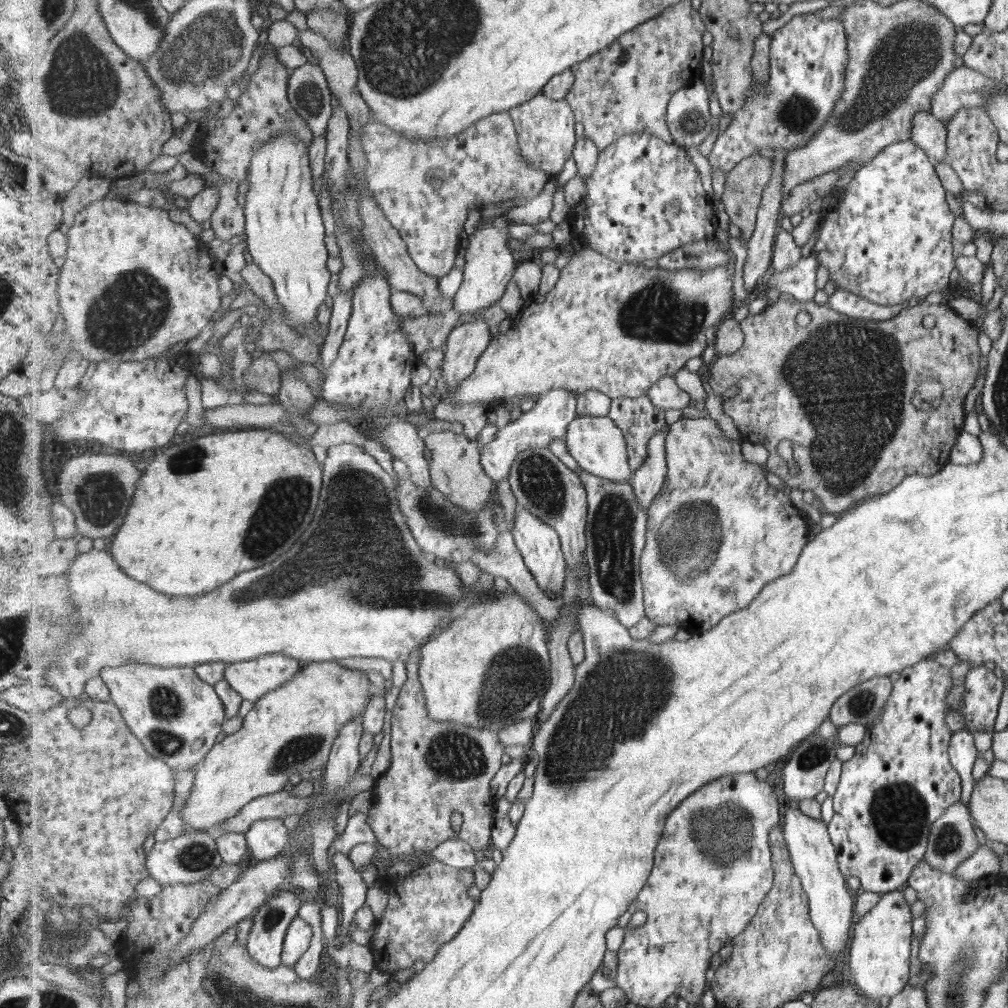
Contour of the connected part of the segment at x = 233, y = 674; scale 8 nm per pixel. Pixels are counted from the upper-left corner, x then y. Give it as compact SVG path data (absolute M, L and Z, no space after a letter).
M269 653L257 659L228 663L225 680L245 700L256 703L273 690L287 685L303 668L296 658L281 653Z

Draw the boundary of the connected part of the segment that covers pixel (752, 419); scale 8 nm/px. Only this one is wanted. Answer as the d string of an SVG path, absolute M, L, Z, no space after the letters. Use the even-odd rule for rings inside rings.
M782 293L780 300L773 305L767 305L759 314L750 316L741 322L745 333L744 345L735 354L718 354L717 359L710 369L708 385L715 397L723 399L723 411L734 420L742 437L755 444L761 444L769 449L769 462L767 469L781 478L786 485L793 489L811 490L818 496L826 512L833 516L846 514L845 510L861 506L861 503L871 499L877 494L889 492L895 484L900 484L909 475L933 475L944 468L949 460L949 450L952 450L957 440L957 432L961 428L963 410L961 402L965 392L971 388L971 384L977 376L979 368L979 350L977 350L977 332L971 324L961 320L946 304L928 305L920 301L912 302L909 308L902 309L896 317L888 321L871 321L867 319L853 319L849 316L837 313L827 304L804 304L794 298L792 294ZM936 383L941 387L941 396L933 406L925 408L925 402L930 400L931 385ZM789 439L793 446L793 457L799 471L791 474L789 464L777 454L777 446L781 440Z

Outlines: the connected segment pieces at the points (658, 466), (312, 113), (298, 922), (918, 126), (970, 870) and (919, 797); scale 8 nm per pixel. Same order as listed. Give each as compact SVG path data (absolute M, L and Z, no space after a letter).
M671 425L657 432L649 441L649 456L639 470L634 471L631 482L641 510L648 510L653 500L665 486L668 473L668 451L665 441L669 437Z
M320 65L300 66L292 71L289 80L289 100L293 108L311 124L314 136L327 134L331 120L331 93L328 80Z
M297 917L285 934L282 963L296 965L312 945L314 933L315 930L305 919Z
M930 112L917 113L912 118L911 141L927 152L933 162L945 161L946 130Z
M981 845L981 849L977 849L972 857L969 857L962 865L957 866L957 869L951 873L965 882L996 876L999 873L1000 858L988 847Z
M921 659L915 665L908 666L908 668L898 673L899 677L893 680L893 692L891 692L889 700L885 701L885 709L881 710L881 716L869 728L869 737L864 738L864 741L855 748L852 759L844 762L842 778L833 800L834 815L828 823L828 831L832 837L833 844L836 846L837 855L839 856L838 862L840 863L840 869L845 875L845 878L848 879L850 876L856 876L866 892L873 892L878 895L897 891L897 888L901 884L905 884L905 878L911 874L911 868L915 869L919 864L919 860L924 858L923 852L926 852L925 840L928 839L927 832L929 832L929 824L936 821L949 805L960 800L959 778L955 774L956 769L951 766L951 760L947 760L947 746L949 746L947 742L949 742L951 732L945 726L945 704L943 704L943 700L945 700L947 692L951 690L951 684L953 684L951 674L949 674L949 668L944 667L935 660Z

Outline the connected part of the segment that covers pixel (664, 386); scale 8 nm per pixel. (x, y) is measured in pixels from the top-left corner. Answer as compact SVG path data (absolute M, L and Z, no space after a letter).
M675 376L661 378L647 394L663 410L681 410L691 404L691 394L679 387Z

